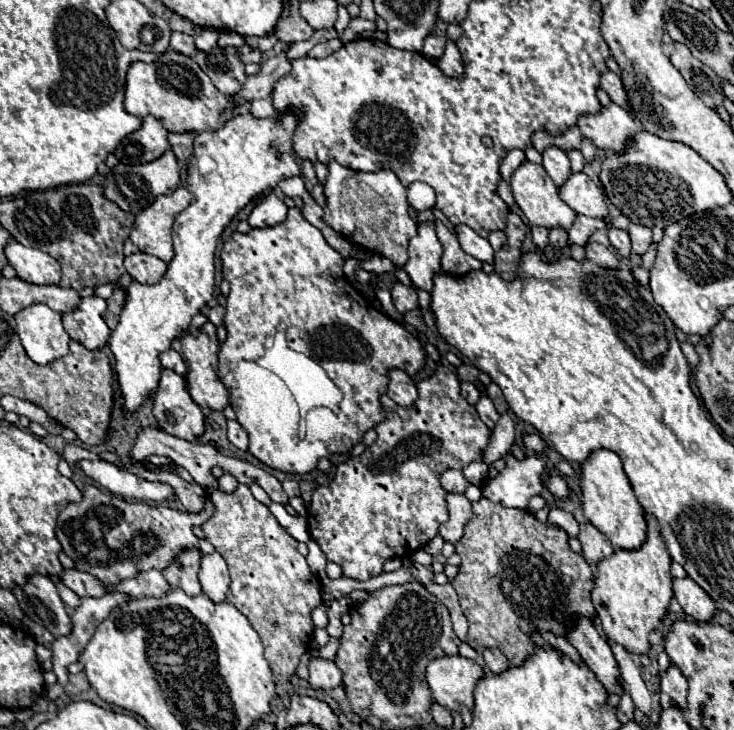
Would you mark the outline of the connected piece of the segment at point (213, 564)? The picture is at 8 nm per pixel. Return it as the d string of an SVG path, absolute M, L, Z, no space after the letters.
M218 552L202 556L198 578L202 584L202 592L206 596L210 596L216 602L226 600L230 576L228 576L228 564Z

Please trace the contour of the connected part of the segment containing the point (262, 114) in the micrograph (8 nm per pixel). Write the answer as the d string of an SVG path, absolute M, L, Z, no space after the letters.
M254 100L252 114L254 114L254 118L274 118L276 116L270 100Z

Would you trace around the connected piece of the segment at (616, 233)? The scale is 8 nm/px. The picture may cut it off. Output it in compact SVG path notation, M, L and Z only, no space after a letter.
M608 228L608 238L610 238L610 244L616 248L616 252L624 258L630 256L630 238L628 238L628 232L624 230L618 230L618 228Z

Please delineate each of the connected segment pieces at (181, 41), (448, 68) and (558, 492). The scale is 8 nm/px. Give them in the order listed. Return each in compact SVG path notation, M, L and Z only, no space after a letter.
M172 32L172 36L170 36L170 48L180 52L180 54L186 54L186 56L194 56L196 54L194 38L190 34L184 34L184 32Z
M448 40L444 56L438 60L438 68L446 76L450 76L450 78L462 78L462 74L464 74L464 62L462 62L460 52L458 52L458 48L456 48L454 42Z
M548 478L546 486L558 498L566 498L568 496L568 486L566 486L566 482L562 478Z

